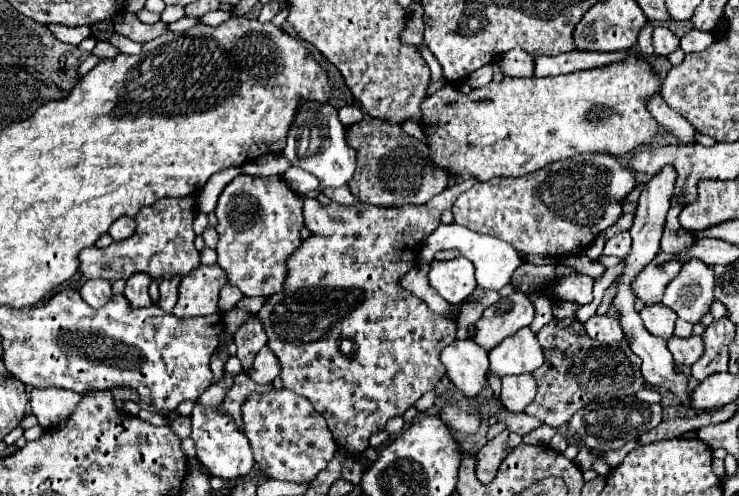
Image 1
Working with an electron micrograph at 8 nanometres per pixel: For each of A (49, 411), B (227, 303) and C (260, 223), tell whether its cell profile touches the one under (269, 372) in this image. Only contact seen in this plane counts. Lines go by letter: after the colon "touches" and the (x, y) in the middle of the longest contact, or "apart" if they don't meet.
A: apart
B: apart
C: apart

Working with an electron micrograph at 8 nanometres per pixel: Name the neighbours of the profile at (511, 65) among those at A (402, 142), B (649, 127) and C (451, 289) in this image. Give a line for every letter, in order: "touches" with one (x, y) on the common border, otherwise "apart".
A: apart
B: touches (519, 77)
C: apart

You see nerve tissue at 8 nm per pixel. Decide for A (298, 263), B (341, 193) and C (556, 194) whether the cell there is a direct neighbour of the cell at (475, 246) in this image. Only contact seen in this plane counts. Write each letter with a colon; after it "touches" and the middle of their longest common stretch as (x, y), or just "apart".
A: touches (423, 241)
B: apart
C: touches (491, 236)

